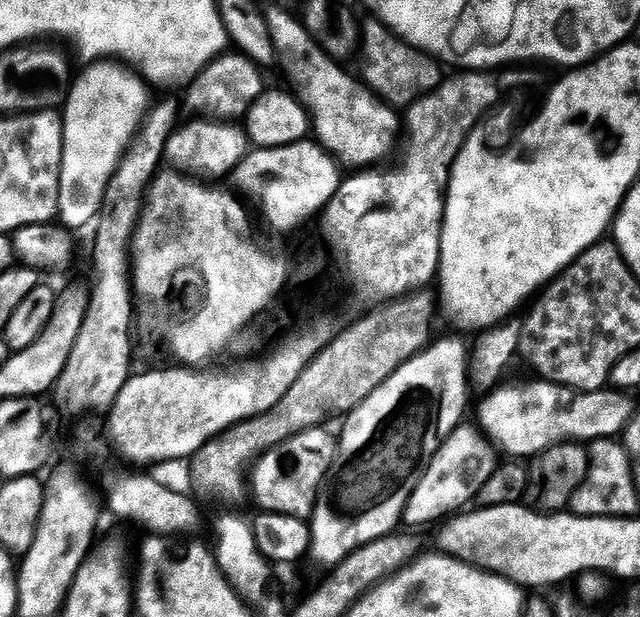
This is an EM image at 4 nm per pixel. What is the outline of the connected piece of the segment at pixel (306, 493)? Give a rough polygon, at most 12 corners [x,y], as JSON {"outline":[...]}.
{"outline":[[324,427],[277,444],[251,468],[265,512],[308,521],[338,441]]}

